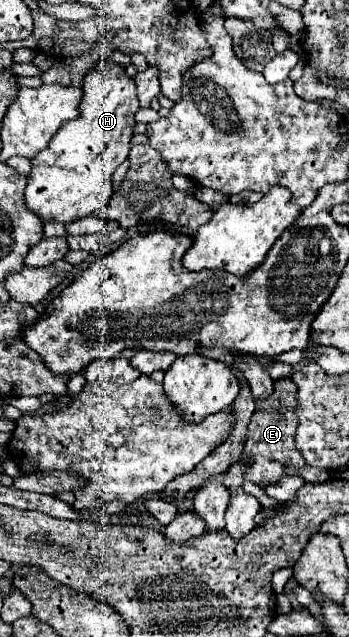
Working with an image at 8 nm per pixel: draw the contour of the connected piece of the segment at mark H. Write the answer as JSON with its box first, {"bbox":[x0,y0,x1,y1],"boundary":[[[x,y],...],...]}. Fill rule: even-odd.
{"bbox":[24,66,138,224],"boundary":[[[96,66],[86,74],[82,90],[84,90],[84,96],[80,102],[80,118],[70,120],[66,126],[62,126],[62,130],[54,134],[46,150],[38,152],[32,158],[32,170],[24,190],[24,198],[26,198],[28,210],[32,210],[42,222],[56,220],[56,222],[68,224],[102,210],[112,196],[112,174],[128,158],[128,152],[130,152],[132,128],[136,124],[134,114],[138,110],[134,80],[124,74],[122,66]]]}

